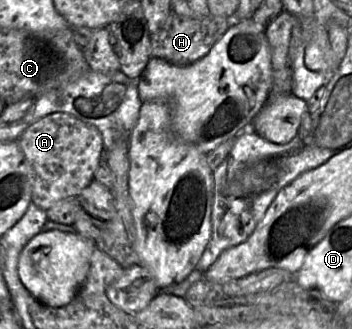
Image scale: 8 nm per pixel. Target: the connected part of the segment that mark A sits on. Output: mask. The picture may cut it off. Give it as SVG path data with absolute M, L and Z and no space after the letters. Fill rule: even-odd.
M67 113L44 116L28 126L17 141L32 170L32 202L45 211L62 200L75 199L93 180L103 157L99 132Z

